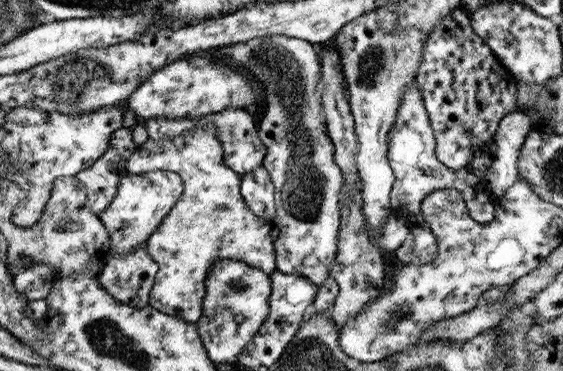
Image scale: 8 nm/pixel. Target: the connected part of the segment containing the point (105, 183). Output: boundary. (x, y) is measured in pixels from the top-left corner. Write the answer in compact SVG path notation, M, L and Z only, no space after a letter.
M130 128L112 133L105 153L76 176L87 187L87 200L97 216L109 203L113 203L120 177L126 173L126 163L136 150Z

